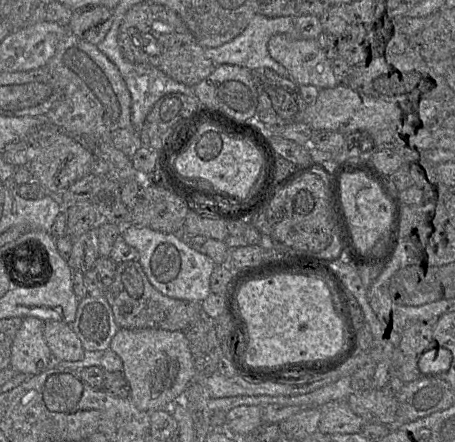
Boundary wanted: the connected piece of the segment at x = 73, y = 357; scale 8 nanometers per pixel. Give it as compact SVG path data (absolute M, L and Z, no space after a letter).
M45 321L44 337L54 360L79 361L83 359L85 350L71 324Z

